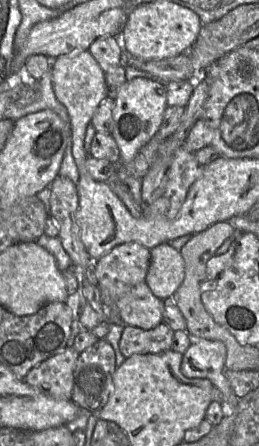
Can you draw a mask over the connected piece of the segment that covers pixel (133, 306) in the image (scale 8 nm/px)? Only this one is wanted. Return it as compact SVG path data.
M145 282L136 285L117 306L124 325L149 330L163 322L163 300L154 296Z

